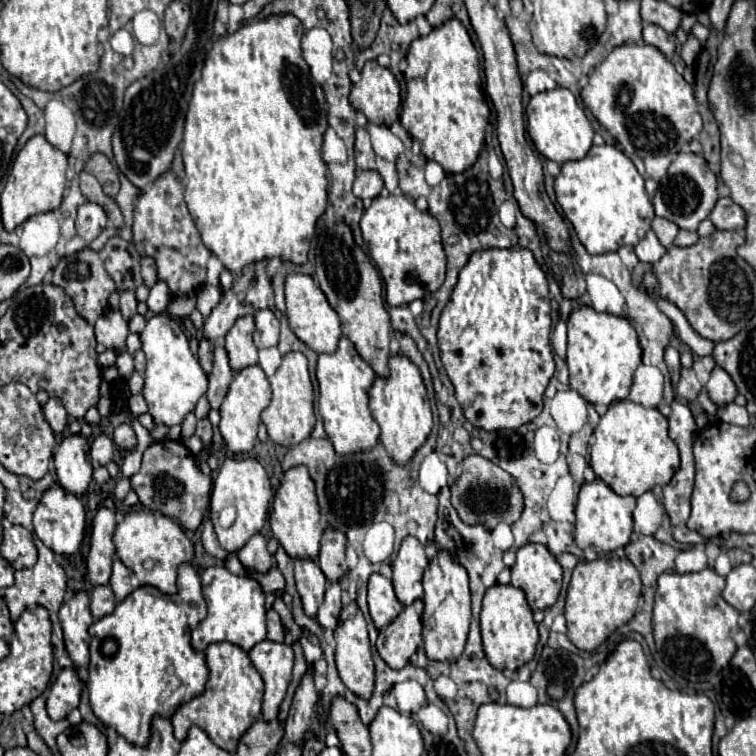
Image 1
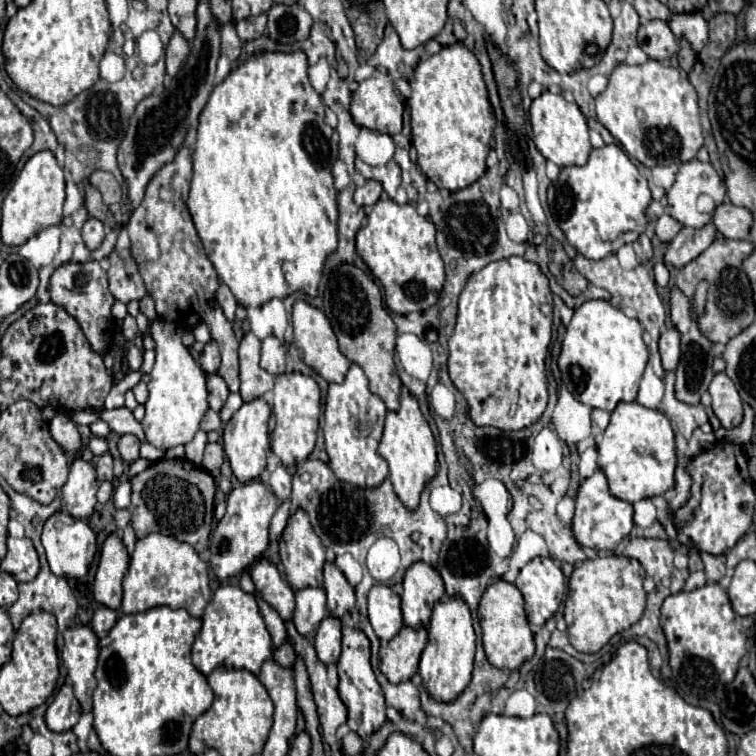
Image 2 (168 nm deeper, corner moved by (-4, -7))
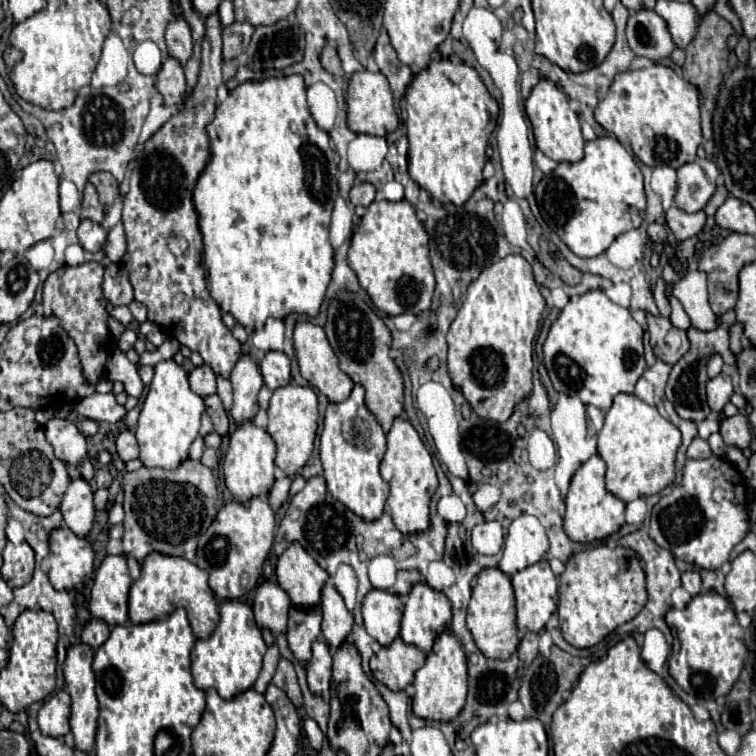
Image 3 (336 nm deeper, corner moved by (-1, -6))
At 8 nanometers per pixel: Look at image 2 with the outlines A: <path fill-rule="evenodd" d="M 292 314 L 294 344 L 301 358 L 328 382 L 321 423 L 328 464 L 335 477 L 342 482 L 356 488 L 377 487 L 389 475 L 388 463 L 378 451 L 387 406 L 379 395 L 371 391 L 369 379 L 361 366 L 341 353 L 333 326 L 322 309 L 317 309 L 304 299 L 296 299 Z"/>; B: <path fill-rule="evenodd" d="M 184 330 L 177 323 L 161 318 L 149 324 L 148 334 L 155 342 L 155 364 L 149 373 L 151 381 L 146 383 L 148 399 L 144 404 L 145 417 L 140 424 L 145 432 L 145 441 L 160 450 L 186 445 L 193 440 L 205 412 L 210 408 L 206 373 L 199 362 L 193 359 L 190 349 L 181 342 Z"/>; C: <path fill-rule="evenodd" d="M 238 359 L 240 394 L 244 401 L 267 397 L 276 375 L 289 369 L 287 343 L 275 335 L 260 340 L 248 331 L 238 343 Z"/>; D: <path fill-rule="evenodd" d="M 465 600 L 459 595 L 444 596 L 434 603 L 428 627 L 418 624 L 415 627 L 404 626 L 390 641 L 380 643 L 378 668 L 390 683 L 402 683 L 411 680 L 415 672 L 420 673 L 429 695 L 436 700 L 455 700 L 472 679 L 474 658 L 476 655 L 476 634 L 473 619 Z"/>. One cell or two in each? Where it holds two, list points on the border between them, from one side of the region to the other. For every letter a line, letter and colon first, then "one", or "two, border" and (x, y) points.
A: two, border (351, 362), (340, 382), (333, 381), (328, 383)
B: one
C: two, border (262, 340), (259, 350), (259, 363), (275, 376)
D: two, border (426, 628), (427, 640), (420, 652), (418, 671)

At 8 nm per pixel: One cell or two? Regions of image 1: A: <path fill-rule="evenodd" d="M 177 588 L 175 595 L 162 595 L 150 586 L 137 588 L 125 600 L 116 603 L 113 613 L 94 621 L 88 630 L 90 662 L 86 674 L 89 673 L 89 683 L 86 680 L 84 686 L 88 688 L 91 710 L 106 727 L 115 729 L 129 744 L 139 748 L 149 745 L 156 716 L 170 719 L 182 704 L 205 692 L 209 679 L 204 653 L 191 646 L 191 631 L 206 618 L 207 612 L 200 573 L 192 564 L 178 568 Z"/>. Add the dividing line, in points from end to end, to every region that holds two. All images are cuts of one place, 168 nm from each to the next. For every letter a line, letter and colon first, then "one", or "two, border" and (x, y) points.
A: one

